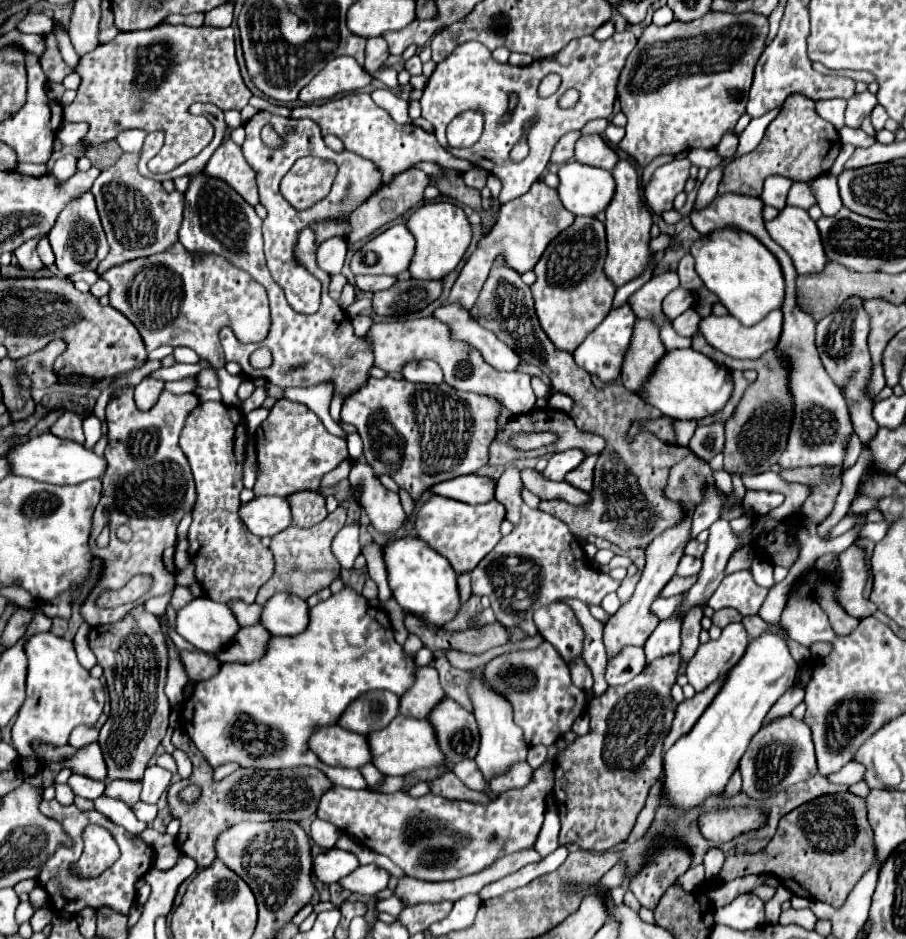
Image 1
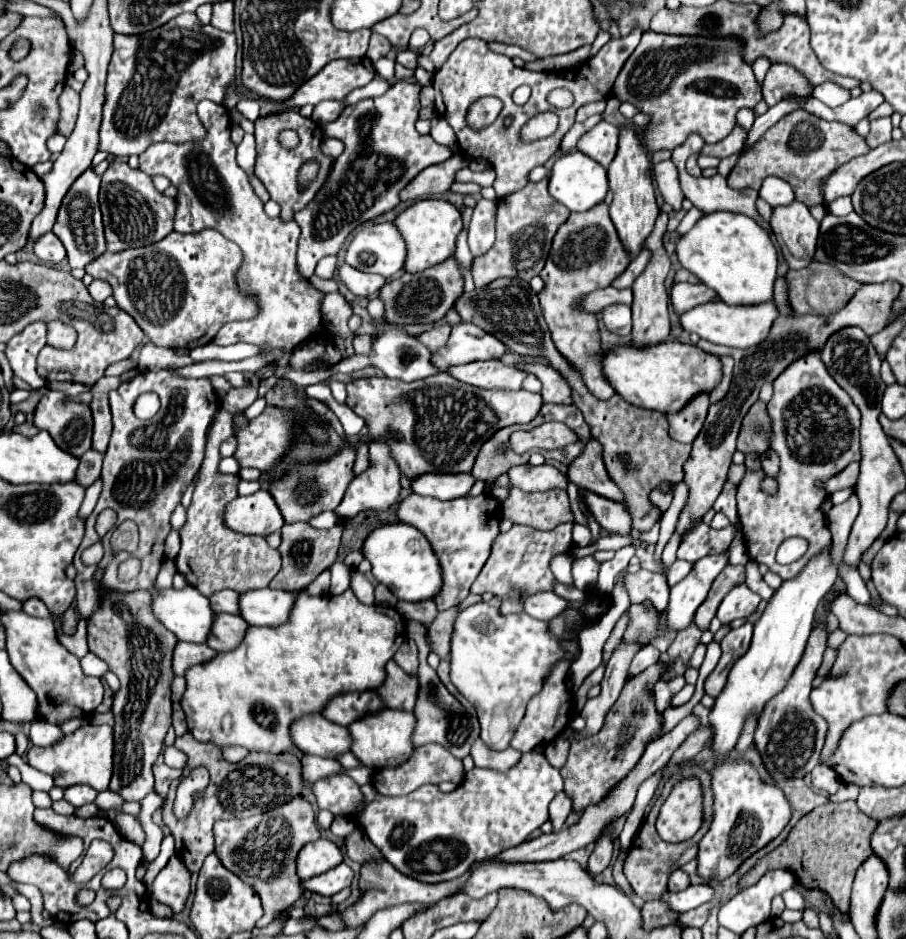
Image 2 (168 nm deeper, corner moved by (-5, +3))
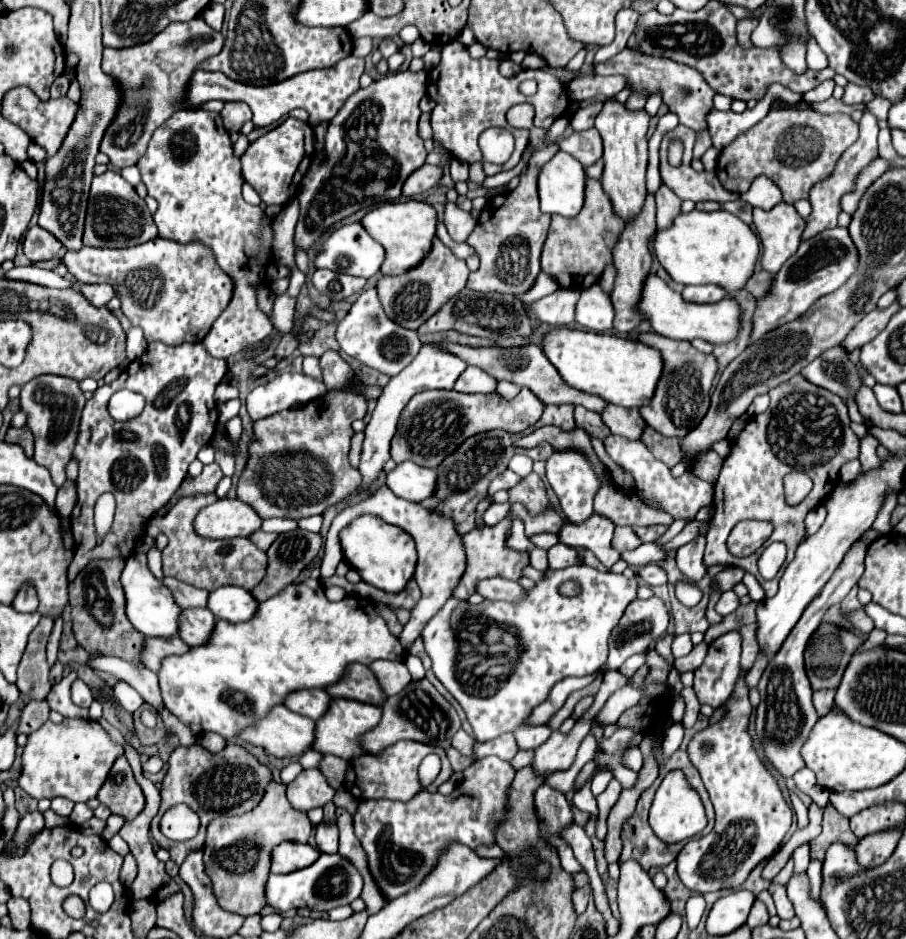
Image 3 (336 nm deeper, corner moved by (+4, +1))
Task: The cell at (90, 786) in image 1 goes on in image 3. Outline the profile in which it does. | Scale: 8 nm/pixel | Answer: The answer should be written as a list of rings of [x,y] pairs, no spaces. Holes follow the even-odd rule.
[[[56,797],[56,799],[52,799],[52,811],[54,813],[58,813],[58,815],[62,815],[62,817],[68,817],[70,813],[72,813],[72,807],[74,807],[74,803],[68,803],[68,799],[60,799],[60,797]]]

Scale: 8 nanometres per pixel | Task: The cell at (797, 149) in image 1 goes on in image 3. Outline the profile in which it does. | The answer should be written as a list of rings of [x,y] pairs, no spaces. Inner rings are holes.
[[[808,107],[770,109],[770,113],[748,131],[740,133],[728,147],[720,151],[716,175],[732,193],[744,193],[758,175],[772,179],[786,203],[808,199],[808,191],[820,179],[826,179],[836,159],[858,139],[858,123],[850,115],[820,115]]]

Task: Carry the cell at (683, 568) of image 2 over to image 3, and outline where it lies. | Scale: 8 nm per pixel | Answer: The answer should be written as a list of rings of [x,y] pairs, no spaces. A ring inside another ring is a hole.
[[[646,565],[646,567],[638,567],[636,575],[642,577],[646,581],[646,585],[656,587],[656,585],[666,585],[666,571],[660,565]]]

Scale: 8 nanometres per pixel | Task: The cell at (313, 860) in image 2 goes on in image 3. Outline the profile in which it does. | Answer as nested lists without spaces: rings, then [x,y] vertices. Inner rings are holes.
[[[284,841],[272,849],[272,861],[270,861],[270,871],[272,873],[288,873],[288,871],[298,871],[300,867],[308,867],[308,863],[316,861],[320,853],[308,843],[294,843],[294,841]]]

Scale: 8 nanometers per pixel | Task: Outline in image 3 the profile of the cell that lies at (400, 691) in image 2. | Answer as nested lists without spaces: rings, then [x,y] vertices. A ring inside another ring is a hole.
[[[350,663],[344,677],[332,683],[332,687],[326,687],[326,691],[332,697],[344,697],[344,699],[354,699],[372,705],[380,705],[386,697],[380,691],[376,677],[372,677],[372,671],[362,663]]]

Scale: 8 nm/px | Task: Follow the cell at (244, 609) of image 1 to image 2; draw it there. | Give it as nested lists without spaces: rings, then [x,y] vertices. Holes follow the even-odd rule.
[[[231,589],[215,593],[211,597],[211,605],[213,605],[213,609],[217,609],[217,613],[233,613],[233,615],[241,613],[241,609],[239,609],[239,593],[231,591]]]

